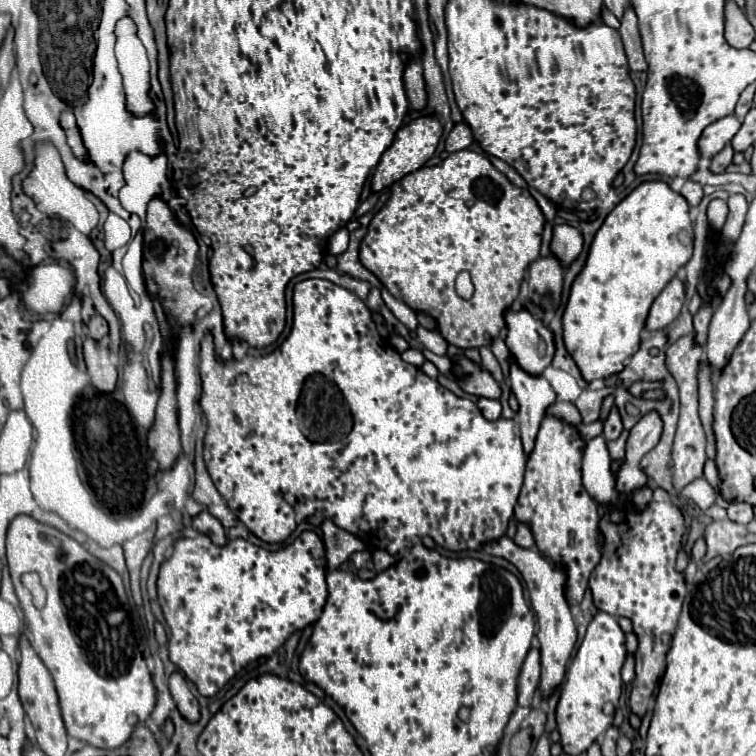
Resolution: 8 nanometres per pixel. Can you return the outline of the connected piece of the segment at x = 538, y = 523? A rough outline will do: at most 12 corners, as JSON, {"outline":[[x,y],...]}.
{"outline":[[547,415],[515,519],[567,569],[581,603],[599,511],[581,483],[585,441]]}

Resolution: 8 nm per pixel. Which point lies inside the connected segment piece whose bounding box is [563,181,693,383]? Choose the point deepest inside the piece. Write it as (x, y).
(646, 238)

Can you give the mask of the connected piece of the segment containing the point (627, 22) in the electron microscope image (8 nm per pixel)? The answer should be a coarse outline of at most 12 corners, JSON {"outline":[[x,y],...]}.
{"outline":[[627,7],[619,33],[631,71],[647,71],[637,15]]}

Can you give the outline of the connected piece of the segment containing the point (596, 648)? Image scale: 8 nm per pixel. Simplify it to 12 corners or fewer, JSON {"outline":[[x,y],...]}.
{"outline":[[599,611],[557,703],[567,755],[613,723],[625,633]]}

